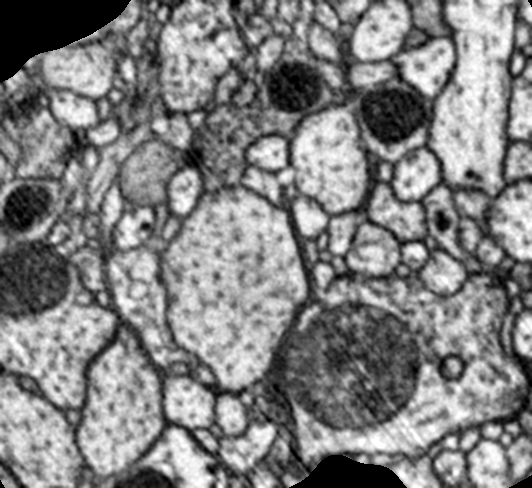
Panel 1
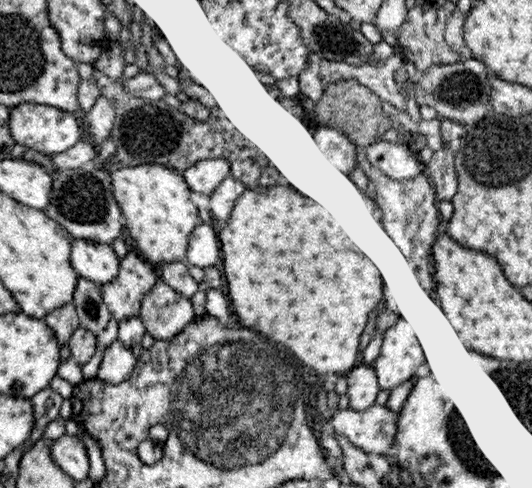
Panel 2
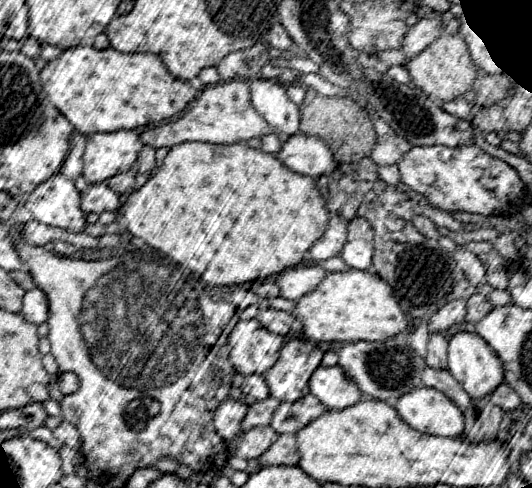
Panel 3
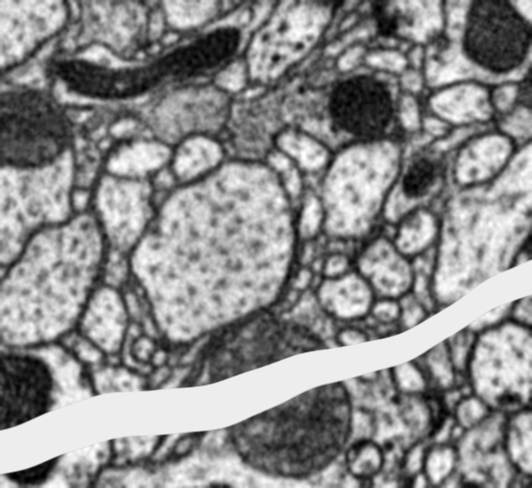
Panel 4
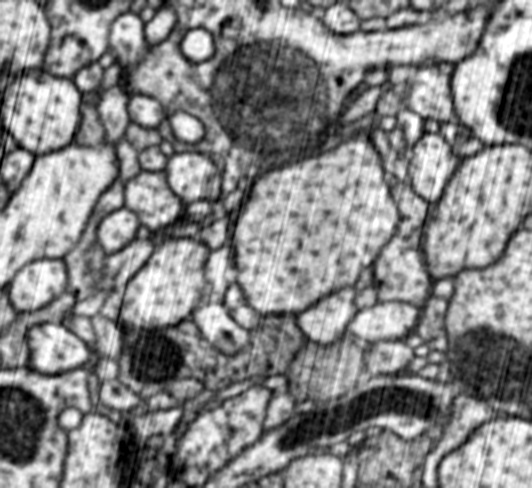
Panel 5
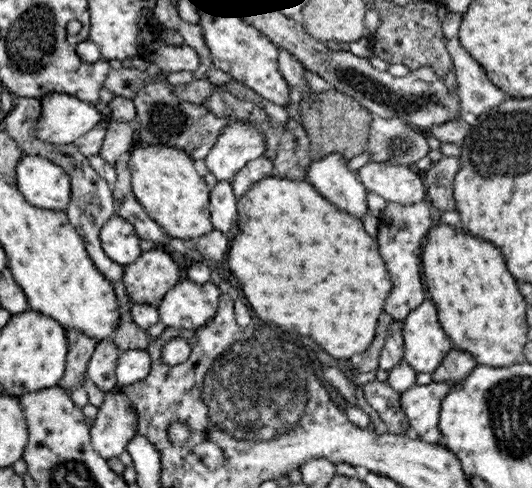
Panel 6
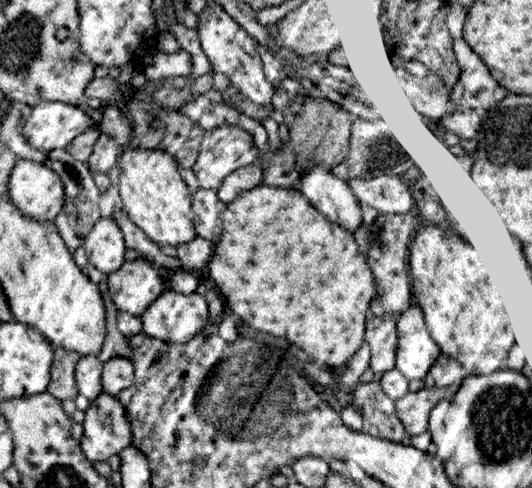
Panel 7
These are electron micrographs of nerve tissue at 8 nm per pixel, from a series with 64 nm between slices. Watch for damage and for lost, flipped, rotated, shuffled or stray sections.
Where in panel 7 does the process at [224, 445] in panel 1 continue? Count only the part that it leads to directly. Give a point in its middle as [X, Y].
[413, 410]

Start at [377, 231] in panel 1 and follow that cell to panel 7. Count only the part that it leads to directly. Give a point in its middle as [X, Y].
[174, 318]

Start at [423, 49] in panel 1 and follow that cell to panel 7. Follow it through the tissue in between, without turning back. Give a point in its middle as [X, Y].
[36, 191]

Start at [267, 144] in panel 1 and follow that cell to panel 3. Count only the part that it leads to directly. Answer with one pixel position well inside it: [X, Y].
[357, 250]

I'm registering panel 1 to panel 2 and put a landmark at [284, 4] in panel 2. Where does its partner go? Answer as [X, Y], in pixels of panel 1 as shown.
[161, 47]

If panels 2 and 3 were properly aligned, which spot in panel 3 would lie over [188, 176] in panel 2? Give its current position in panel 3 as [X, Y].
[364, 264]

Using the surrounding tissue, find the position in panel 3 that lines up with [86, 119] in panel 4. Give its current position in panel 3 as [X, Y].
[279, 42]

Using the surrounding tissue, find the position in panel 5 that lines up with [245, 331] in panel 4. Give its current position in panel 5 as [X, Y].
[293, 147]

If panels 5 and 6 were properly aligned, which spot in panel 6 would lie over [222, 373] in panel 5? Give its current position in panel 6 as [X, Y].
[234, 111]

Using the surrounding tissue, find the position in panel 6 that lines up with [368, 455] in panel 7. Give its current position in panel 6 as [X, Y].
[376, 451]

